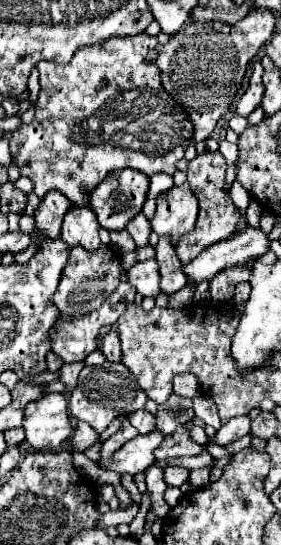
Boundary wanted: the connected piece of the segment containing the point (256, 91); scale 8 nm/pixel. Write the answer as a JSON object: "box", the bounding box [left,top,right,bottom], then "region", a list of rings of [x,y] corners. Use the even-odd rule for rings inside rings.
{"box":[238,61,264,117],"region":[[[256,61],[256,63],[254,63],[252,77],[250,77],[250,87],[248,87],[248,91],[242,95],[242,99],[240,99],[240,103],[238,103],[238,115],[248,117],[248,115],[260,105],[262,95],[264,95],[264,85],[262,85],[262,65]]]}

